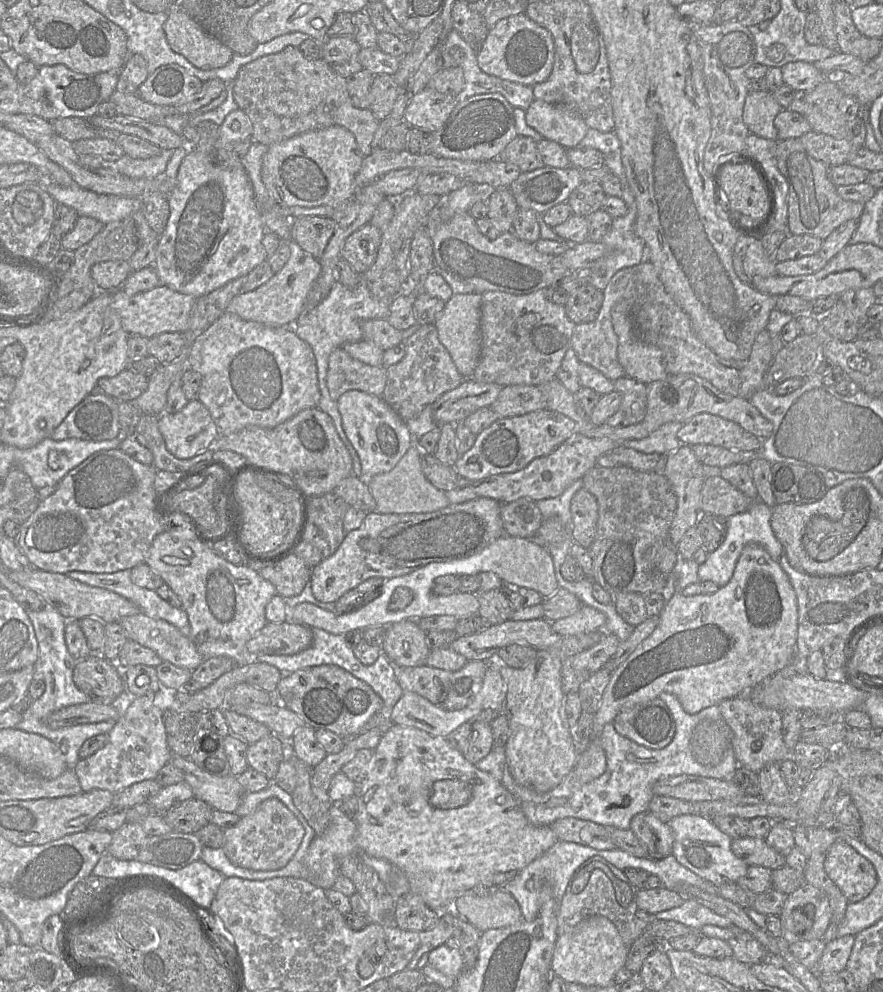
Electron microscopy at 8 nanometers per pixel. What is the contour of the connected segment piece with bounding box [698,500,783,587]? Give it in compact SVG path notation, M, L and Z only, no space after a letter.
M755 500L749 510L738 513L727 519L727 534L724 542L713 552L709 553L706 561L699 565L698 576L701 582L712 581L718 587L725 586L733 576L736 563L743 548L748 544L762 546L771 558L779 561L783 547L771 527L772 508L761 500Z

